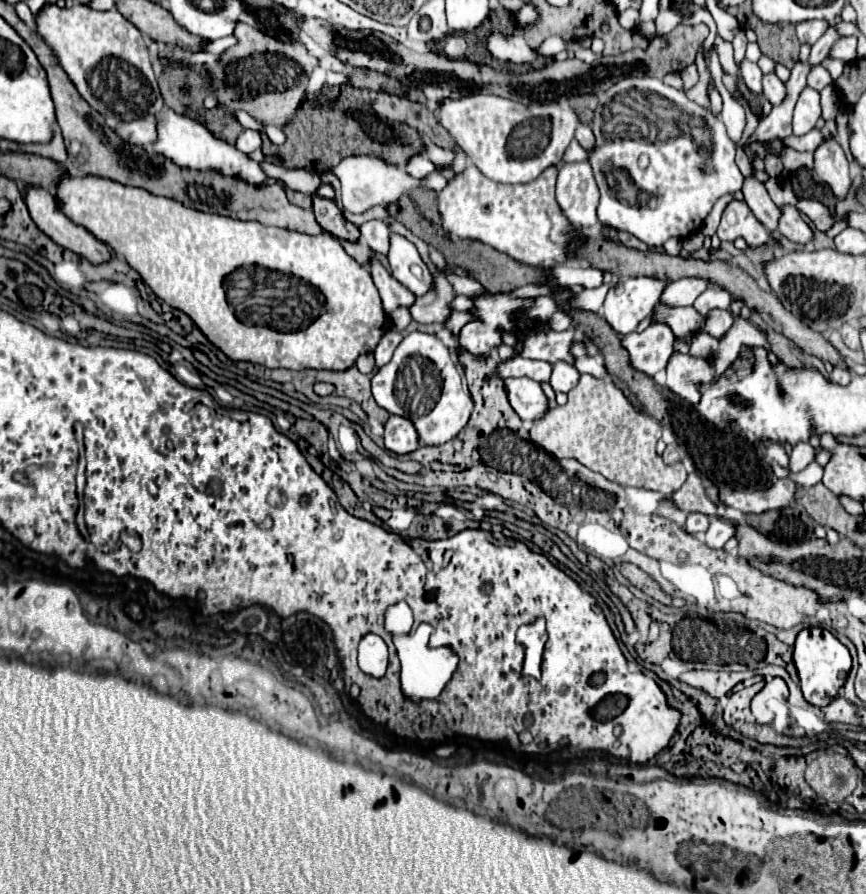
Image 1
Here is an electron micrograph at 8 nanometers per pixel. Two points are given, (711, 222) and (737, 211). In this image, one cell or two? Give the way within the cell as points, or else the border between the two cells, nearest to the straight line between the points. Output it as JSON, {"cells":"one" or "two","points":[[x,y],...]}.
{"cells":"two","points":[[717,234],[719,222],[721,222],[721,214],[723,214],[725,206],[735,198]]}

